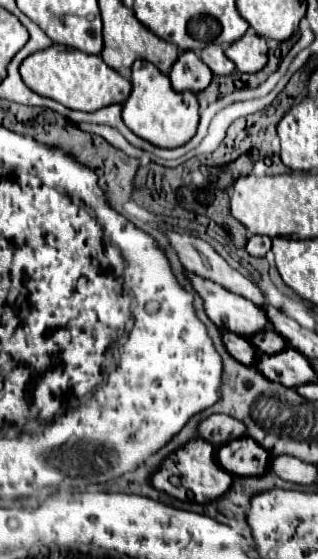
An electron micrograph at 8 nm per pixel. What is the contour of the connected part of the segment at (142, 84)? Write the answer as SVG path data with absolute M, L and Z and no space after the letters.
M136 60L132 66L132 94L122 106L124 124L140 138L164 148L182 146L194 134L200 120L196 94L190 90L176 92L170 84L170 78L162 74L154 64L146 60Z

